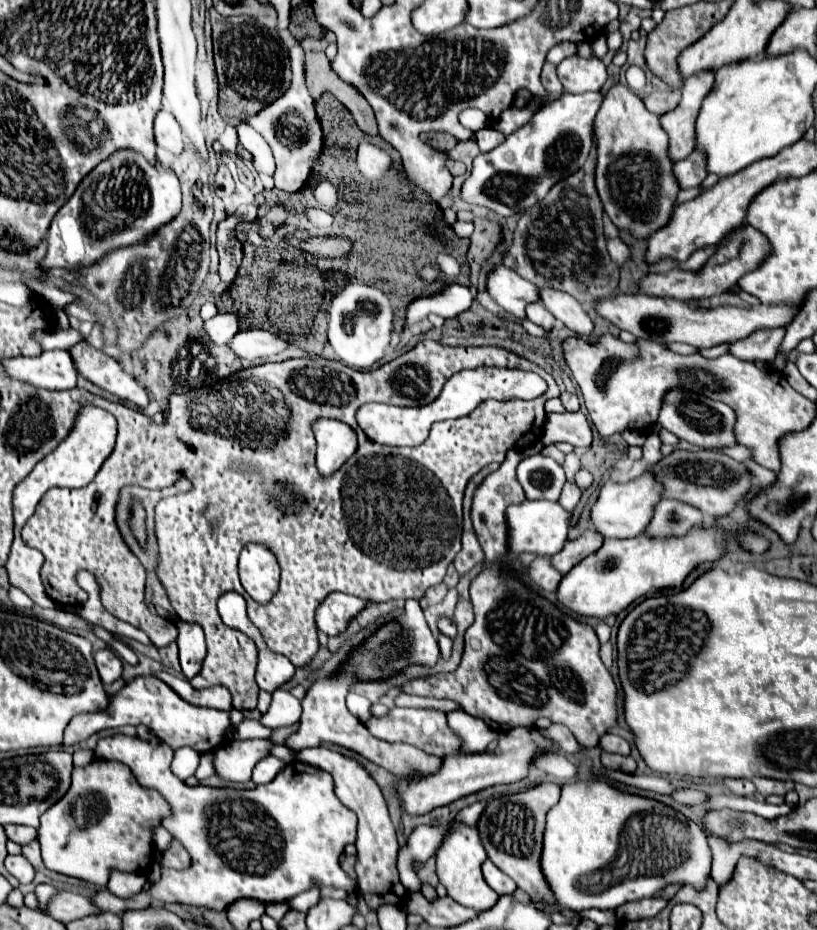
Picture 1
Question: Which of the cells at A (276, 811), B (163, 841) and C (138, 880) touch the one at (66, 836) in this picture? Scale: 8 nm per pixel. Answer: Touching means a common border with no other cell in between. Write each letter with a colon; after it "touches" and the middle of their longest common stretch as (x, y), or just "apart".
A: touches (140, 784)
B: touches (151, 835)
C: touches (123, 872)

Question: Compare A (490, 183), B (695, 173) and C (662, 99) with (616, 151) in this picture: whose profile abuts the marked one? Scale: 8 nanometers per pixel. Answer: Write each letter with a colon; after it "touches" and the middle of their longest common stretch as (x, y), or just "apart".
A: touches (594, 120)
B: touches (673, 177)
C: touches (649, 109)

